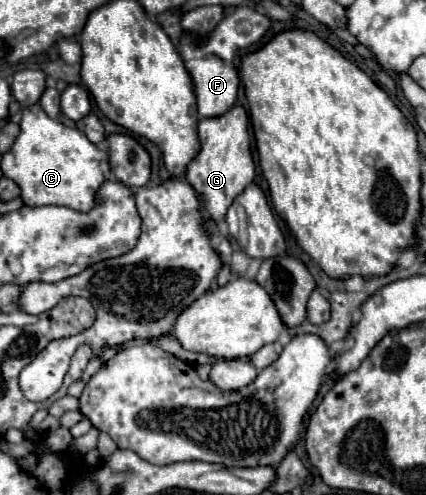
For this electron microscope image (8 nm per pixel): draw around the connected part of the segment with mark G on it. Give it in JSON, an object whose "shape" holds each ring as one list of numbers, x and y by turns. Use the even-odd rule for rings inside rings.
{"shape":[[236,105,220,117,202,119,198,123,198,141,200,149,186,167,186,181,200,195,202,211,214,223,218,223,224,219,230,203,254,181,254,159,250,151,248,115,244,107]]}

